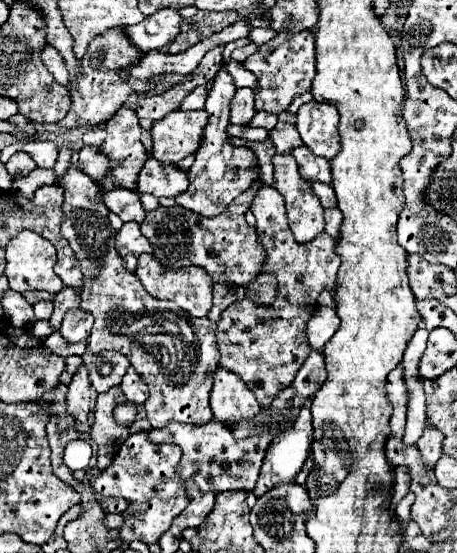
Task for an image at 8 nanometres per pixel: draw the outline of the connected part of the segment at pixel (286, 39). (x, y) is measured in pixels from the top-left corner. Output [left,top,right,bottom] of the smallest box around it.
[242,32,316,114]

